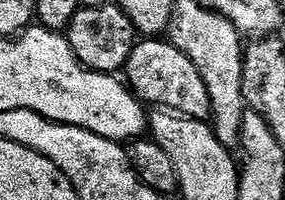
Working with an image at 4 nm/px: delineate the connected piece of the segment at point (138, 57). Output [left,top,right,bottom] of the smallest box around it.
[123,40,213,122]

